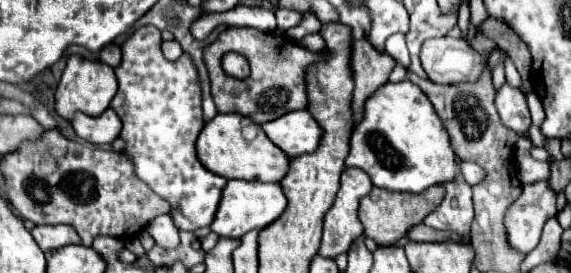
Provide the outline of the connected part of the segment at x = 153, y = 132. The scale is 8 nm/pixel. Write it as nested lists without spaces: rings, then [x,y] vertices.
[[[141,26],[121,44],[121,64],[115,68],[119,90],[111,106],[123,122],[119,138],[125,140],[125,154],[131,158],[137,178],[157,196],[171,204],[171,218],[177,230],[211,226],[217,212],[225,178],[201,166],[195,154],[195,138],[201,132],[203,108],[199,72],[189,54],[169,62],[161,54],[161,32],[155,26]]]

